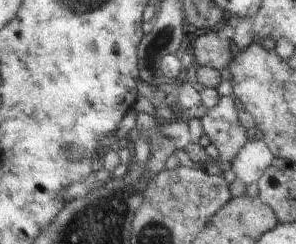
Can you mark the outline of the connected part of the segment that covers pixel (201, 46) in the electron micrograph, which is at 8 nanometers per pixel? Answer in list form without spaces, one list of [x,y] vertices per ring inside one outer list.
[[[225,23],[219,30],[198,37],[193,45],[196,61],[200,66],[212,66],[219,70],[230,67],[237,51],[234,35],[235,27]]]

